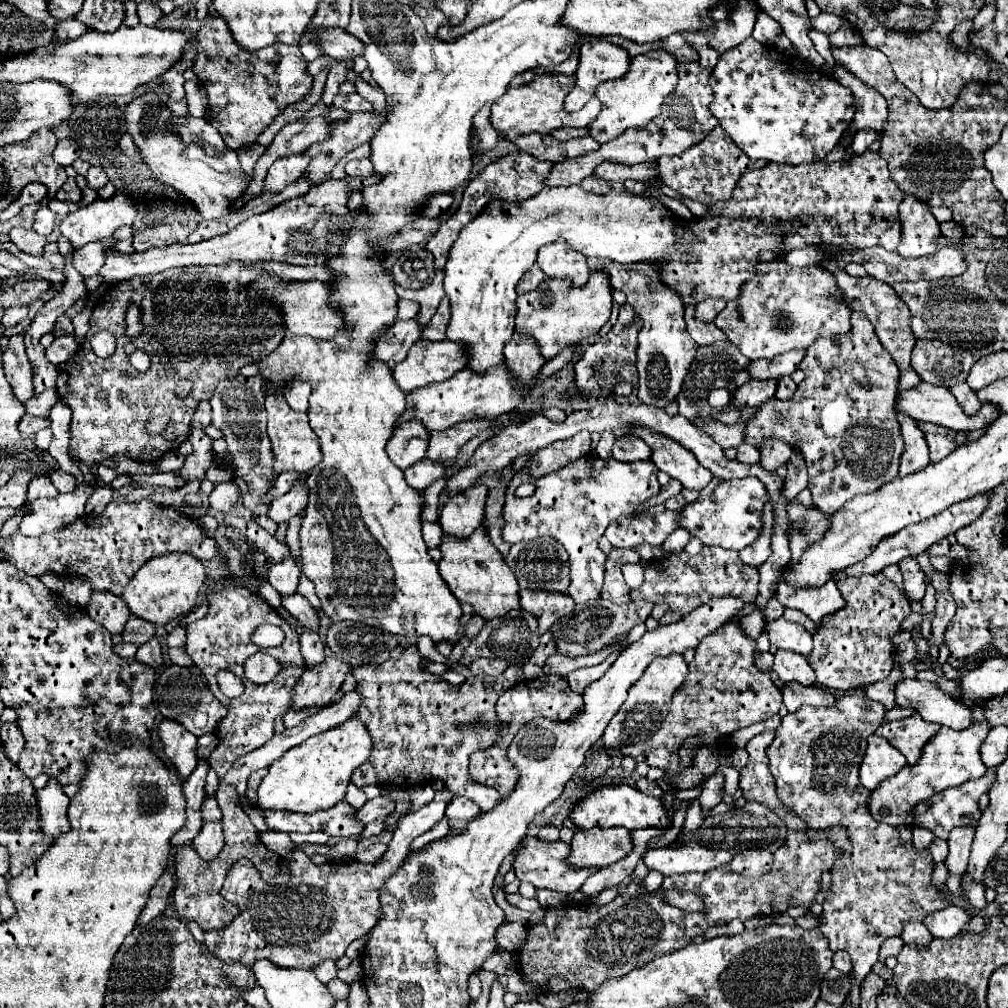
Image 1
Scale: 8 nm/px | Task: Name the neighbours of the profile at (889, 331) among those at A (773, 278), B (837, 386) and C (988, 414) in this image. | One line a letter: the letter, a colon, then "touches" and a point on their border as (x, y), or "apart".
A: touches (838, 287)
B: touches (881, 344)
C: touches (910, 387)

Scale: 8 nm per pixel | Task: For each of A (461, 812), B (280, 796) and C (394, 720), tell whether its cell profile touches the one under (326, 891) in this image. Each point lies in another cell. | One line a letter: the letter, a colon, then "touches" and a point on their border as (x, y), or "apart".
A: touches (447, 806)
B: apart
C: touches (449, 791)

